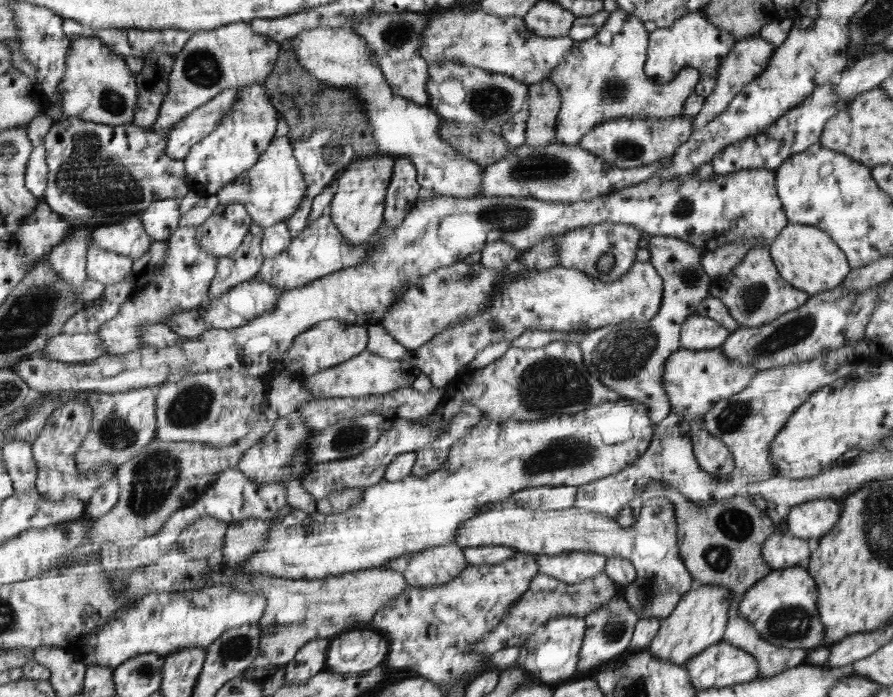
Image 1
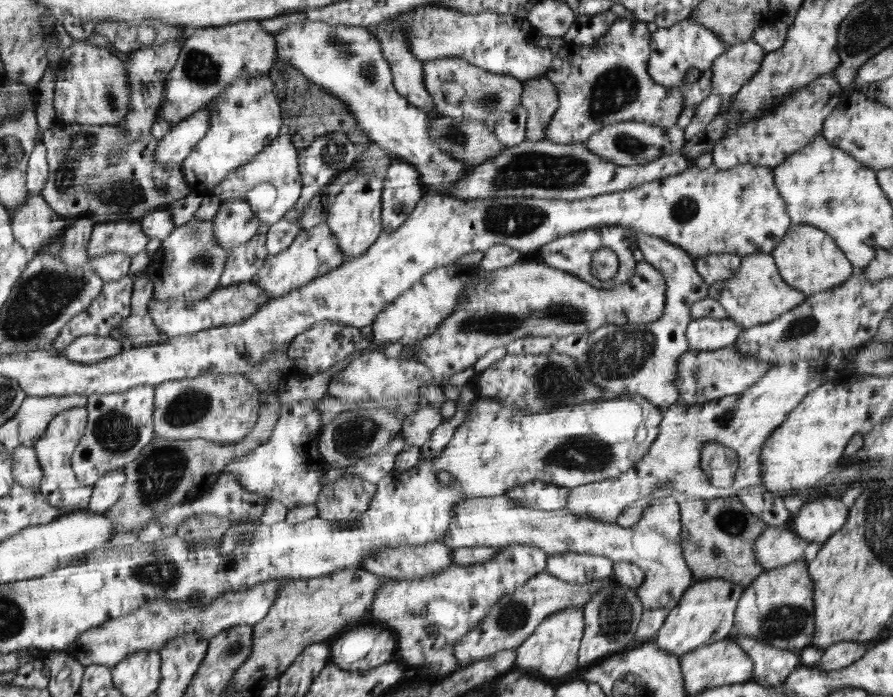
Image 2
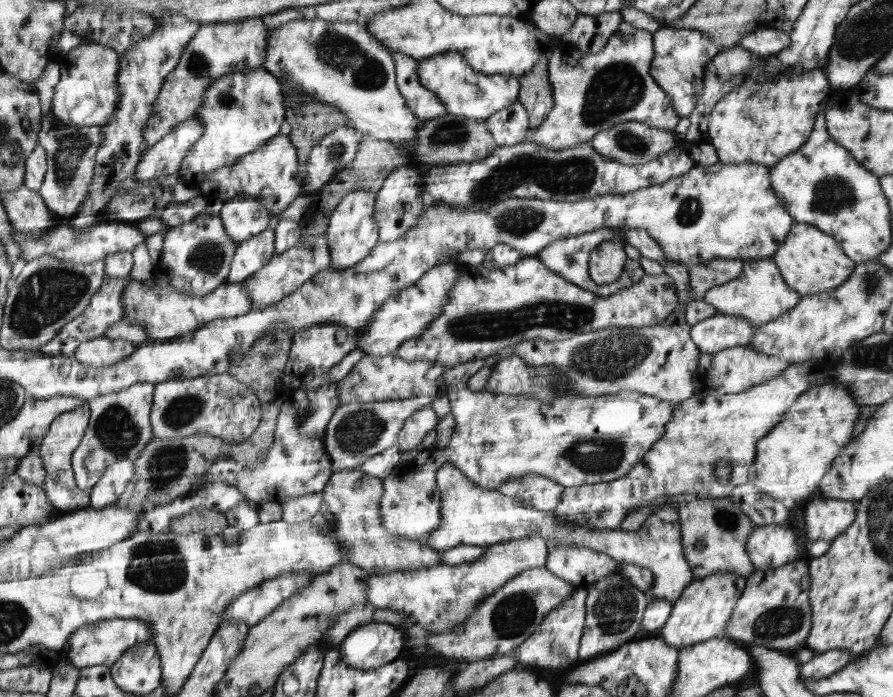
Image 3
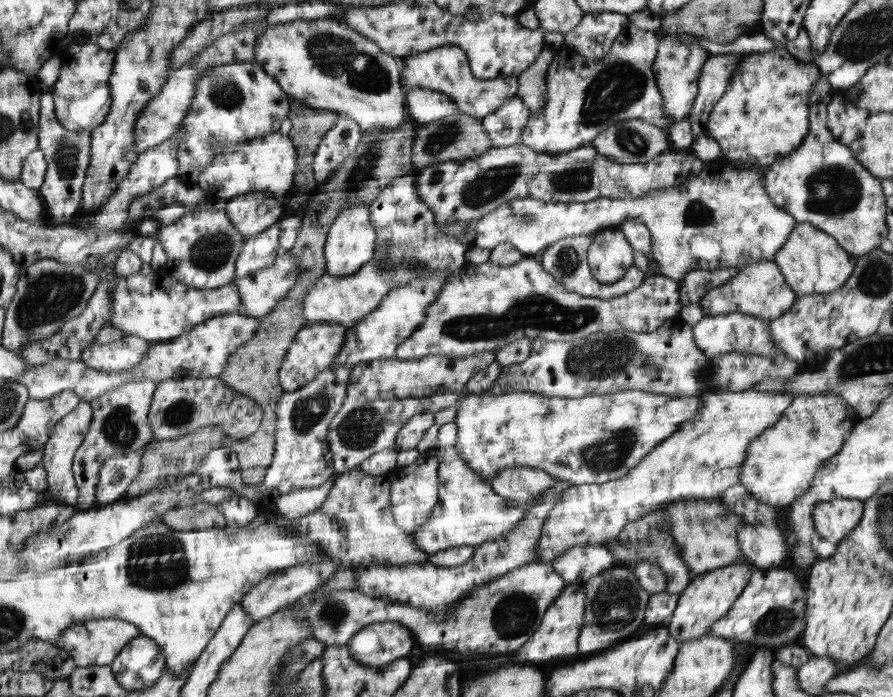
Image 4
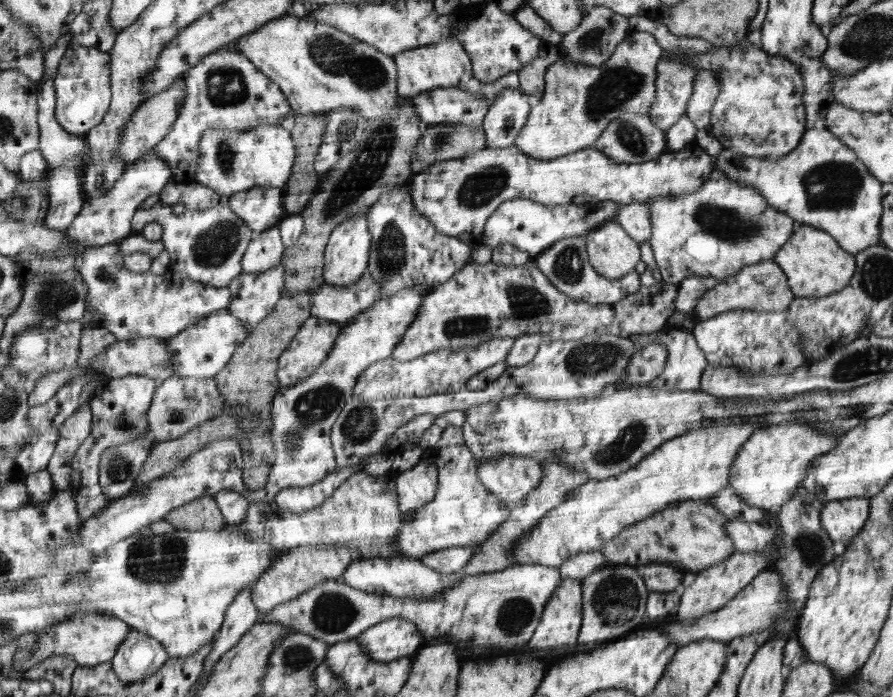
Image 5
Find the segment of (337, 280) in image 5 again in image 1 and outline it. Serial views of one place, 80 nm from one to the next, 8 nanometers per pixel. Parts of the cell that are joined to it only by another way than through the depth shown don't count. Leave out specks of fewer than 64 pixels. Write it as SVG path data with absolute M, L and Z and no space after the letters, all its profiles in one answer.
M376 150L368 157L361 157L354 162L346 174L338 179L337 191L331 200L330 211L333 223L345 235L351 245L361 245L376 234L385 214L385 200L392 180L395 156Z

